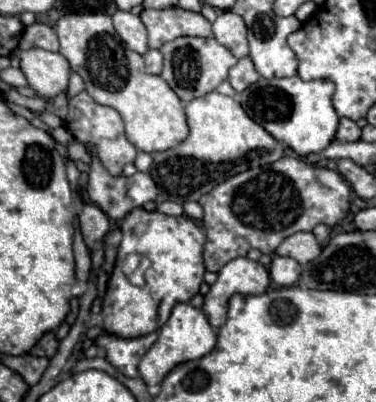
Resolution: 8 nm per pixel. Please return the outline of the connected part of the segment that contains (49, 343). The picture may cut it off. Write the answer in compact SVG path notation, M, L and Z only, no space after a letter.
M51 331L51 333L45 333L45 335L37 341L37 345L31 349L31 355L49 357L49 359L51 359L51 357L55 355L57 347L59 347L59 341L55 341L55 333Z

